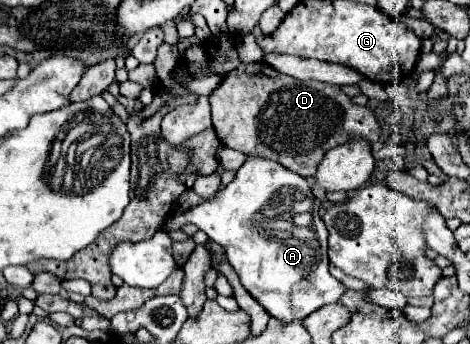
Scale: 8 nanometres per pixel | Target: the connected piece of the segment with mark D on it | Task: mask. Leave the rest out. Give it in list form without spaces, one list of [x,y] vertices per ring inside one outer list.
[[[266,62],[242,64],[236,70],[228,72],[226,78],[220,82],[220,86],[210,94],[210,106],[212,106],[212,124],[222,144],[244,154],[266,156],[304,178],[312,178],[316,174],[316,166],[330,148],[346,144],[354,138],[364,138],[370,144],[376,144],[380,142],[382,136],[380,122],[376,120],[374,112],[368,106],[356,106],[342,92],[342,88],[316,80],[296,80],[292,76],[276,72]]]

